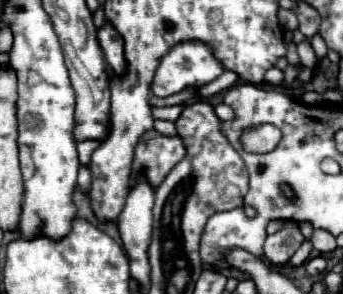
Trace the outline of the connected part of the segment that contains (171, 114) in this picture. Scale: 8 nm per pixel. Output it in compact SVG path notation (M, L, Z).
M154 106L154 108L152 108L152 116L154 116L154 118L172 120L172 122L180 116L180 112L182 112L182 106L174 106L174 108L158 108L158 106Z

